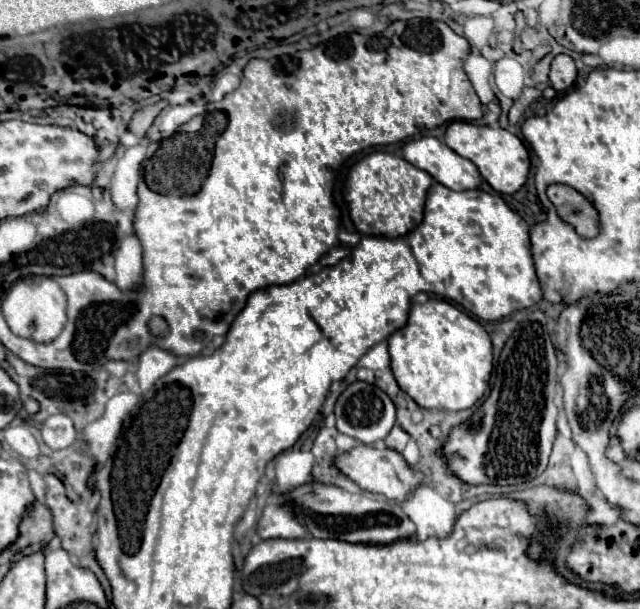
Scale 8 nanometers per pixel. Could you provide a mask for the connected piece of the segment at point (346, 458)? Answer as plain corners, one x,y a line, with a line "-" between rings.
359,444
349,452
339,454
333,464
337,464
337,470
353,480
359,488
373,494
383,494
389,500
405,500
423,480
423,474
419,470
413,470
399,452
389,448
373,448
367,444

